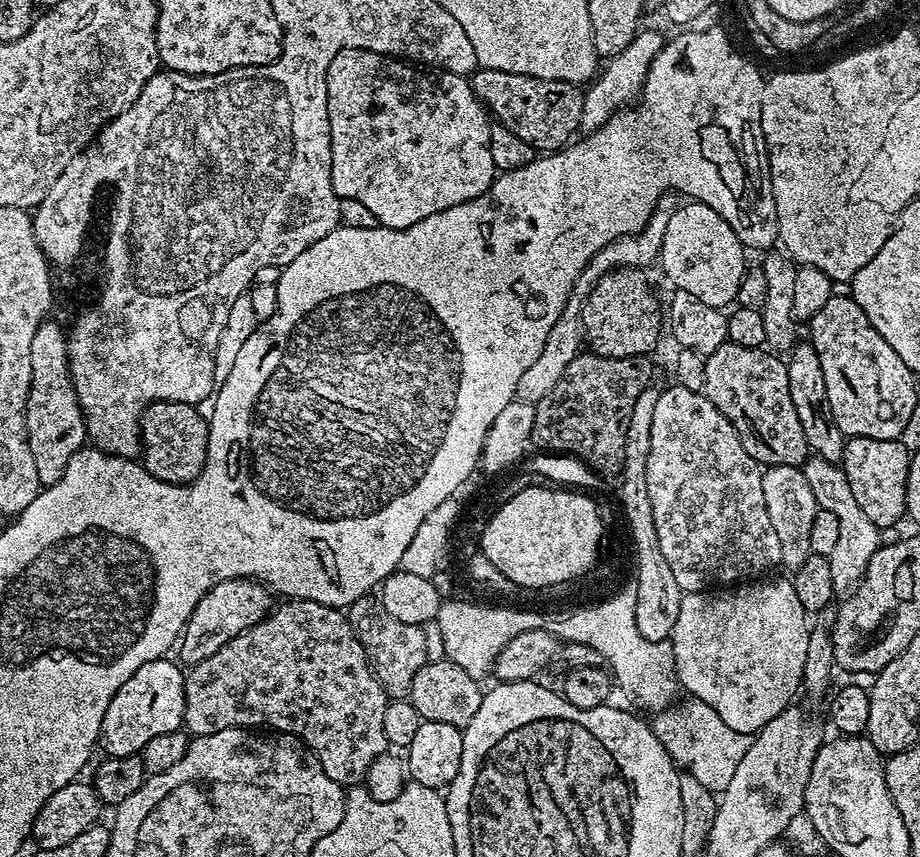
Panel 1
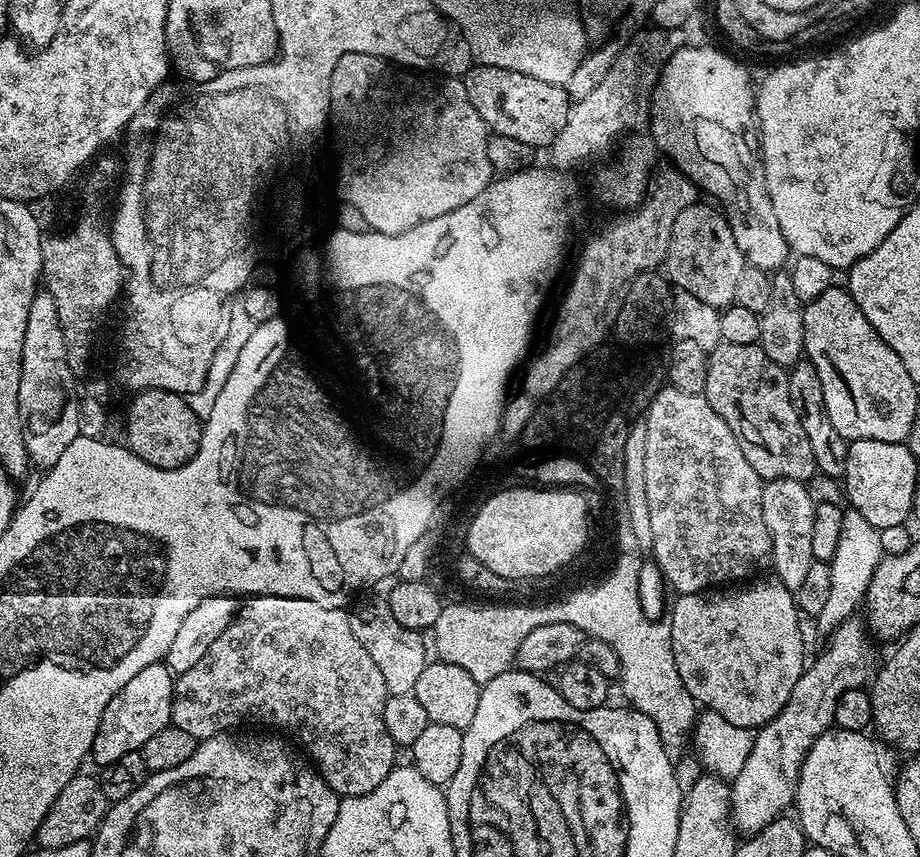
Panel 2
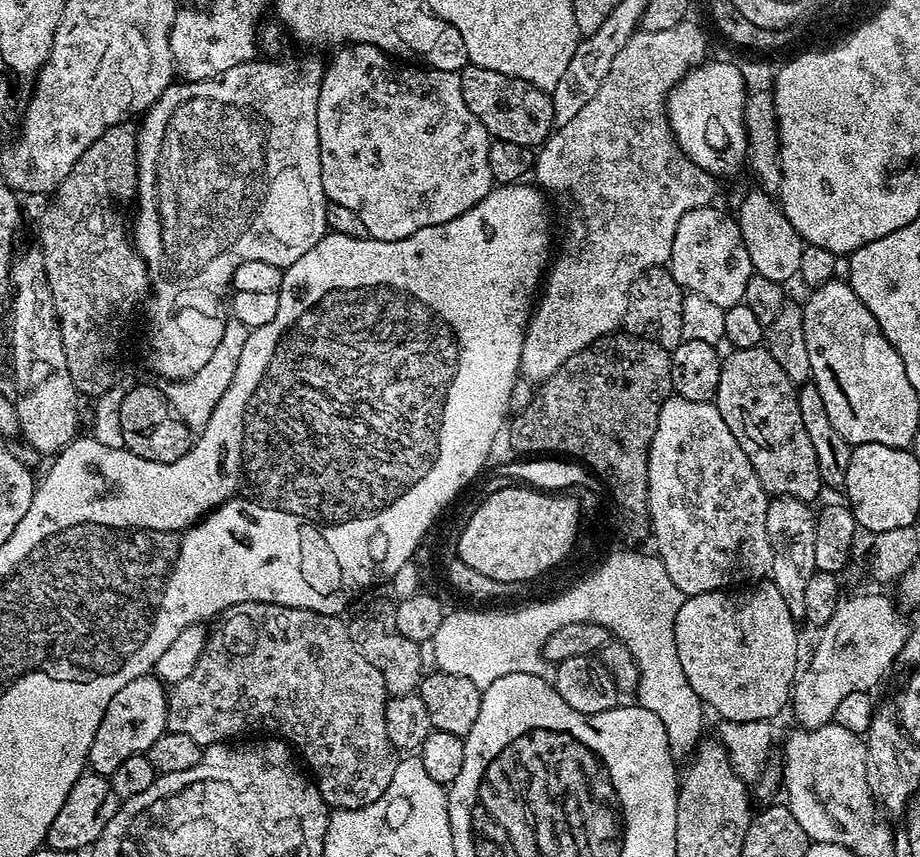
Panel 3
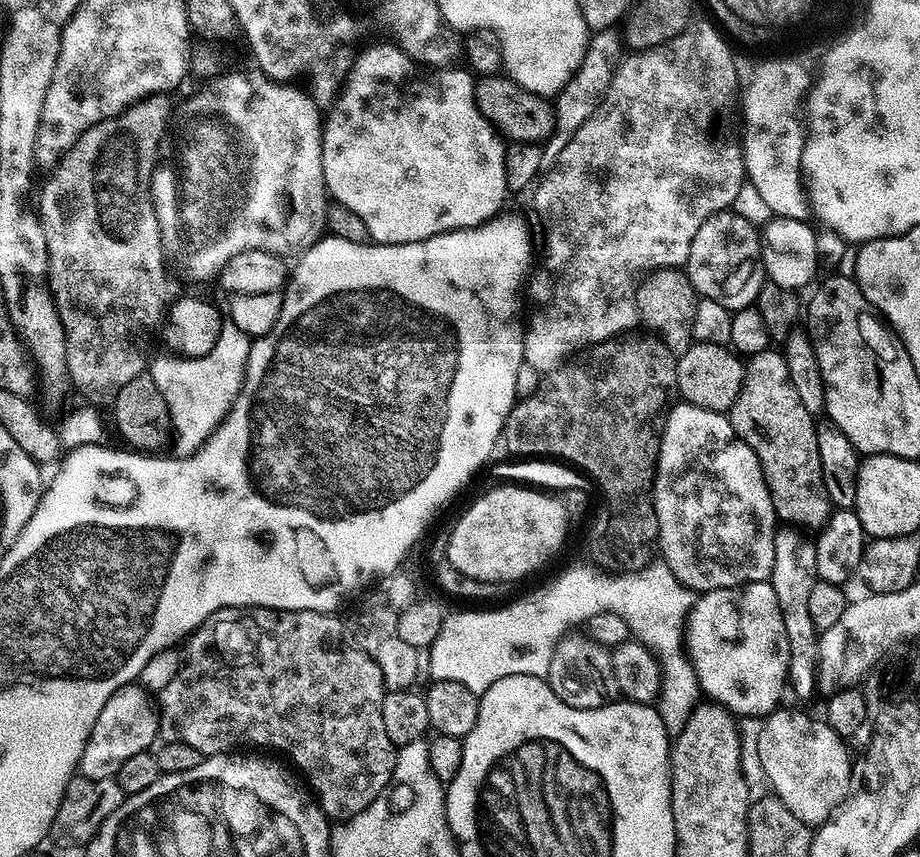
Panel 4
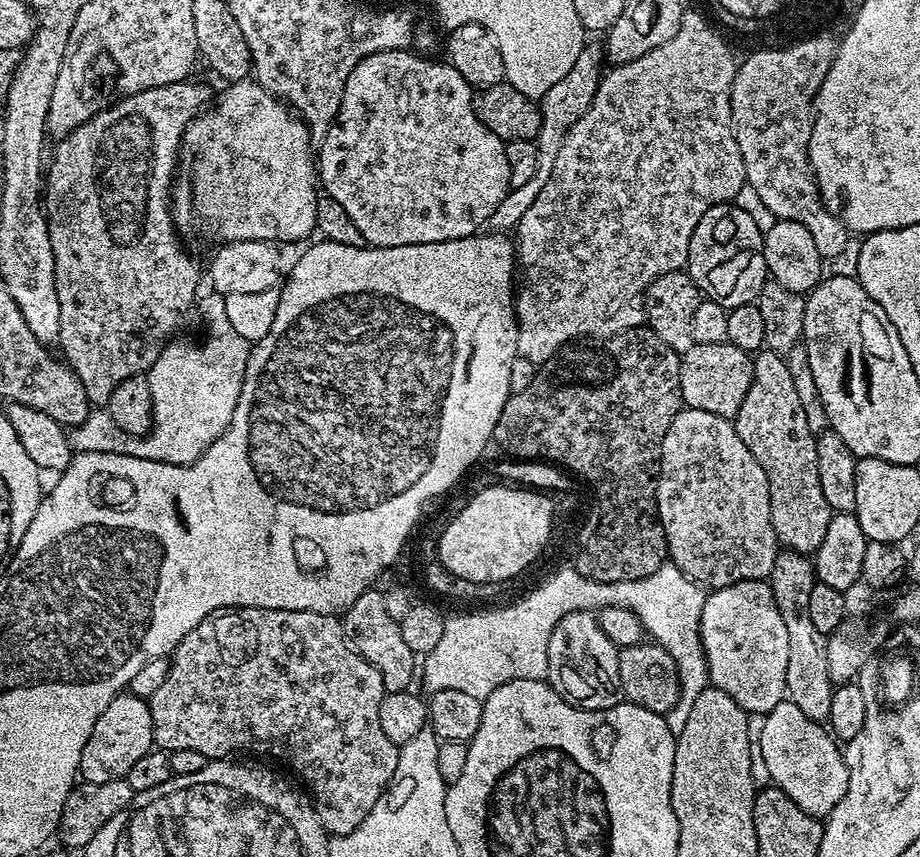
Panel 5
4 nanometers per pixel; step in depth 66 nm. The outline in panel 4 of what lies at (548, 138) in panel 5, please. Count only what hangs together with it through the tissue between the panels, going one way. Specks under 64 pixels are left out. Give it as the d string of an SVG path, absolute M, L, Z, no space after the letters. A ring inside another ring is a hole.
M612 28L599 29L591 35L582 62L572 73L572 77L564 84L561 91L556 93L552 102L554 133L549 137L546 144L549 155L555 156L561 152L562 147L565 146L570 136L576 132L578 126L591 115L594 103L608 88L620 50L620 42L614 31L616 30Z

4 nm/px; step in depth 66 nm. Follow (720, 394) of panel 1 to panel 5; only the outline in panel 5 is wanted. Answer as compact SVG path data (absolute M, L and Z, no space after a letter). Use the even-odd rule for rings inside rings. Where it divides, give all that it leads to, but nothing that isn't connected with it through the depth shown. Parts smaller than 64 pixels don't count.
M767 350L755 353L750 390L746 390L742 406L738 406L734 423L738 438L746 442L746 450L750 450L758 466L766 470L766 482L770 486L770 518L777 541L789 552L815 554L818 546L822 546L822 538L826 538L826 526L830 526L834 513L822 494L822 482L818 482L817 433L812 432L810 422L806 422L806 410L802 410L802 402L794 391L794 378L790 378L785 357Z

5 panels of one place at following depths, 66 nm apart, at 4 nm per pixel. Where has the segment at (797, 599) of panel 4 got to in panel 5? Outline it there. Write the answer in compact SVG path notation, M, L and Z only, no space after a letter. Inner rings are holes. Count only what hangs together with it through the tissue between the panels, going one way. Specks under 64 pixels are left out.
M777 551L770 583L778 614L782 614L782 622L786 625L786 639L790 641L790 662L786 662L787 699L798 706L806 718L827 721L834 686L828 678L825 637L810 619L810 590L818 583L813 561L799 552Z

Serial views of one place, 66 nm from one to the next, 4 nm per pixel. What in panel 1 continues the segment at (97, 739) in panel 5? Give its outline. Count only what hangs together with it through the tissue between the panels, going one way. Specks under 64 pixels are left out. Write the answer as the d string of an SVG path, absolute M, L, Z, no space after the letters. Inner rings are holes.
M172 658L138 666L138 670L122 682L118 694L110 698L110 706L106 706L100 727L105 753L108 756L135 756L143 750L146 742L150 742L150 738L181 731L184 723L184 677L181 665Z

